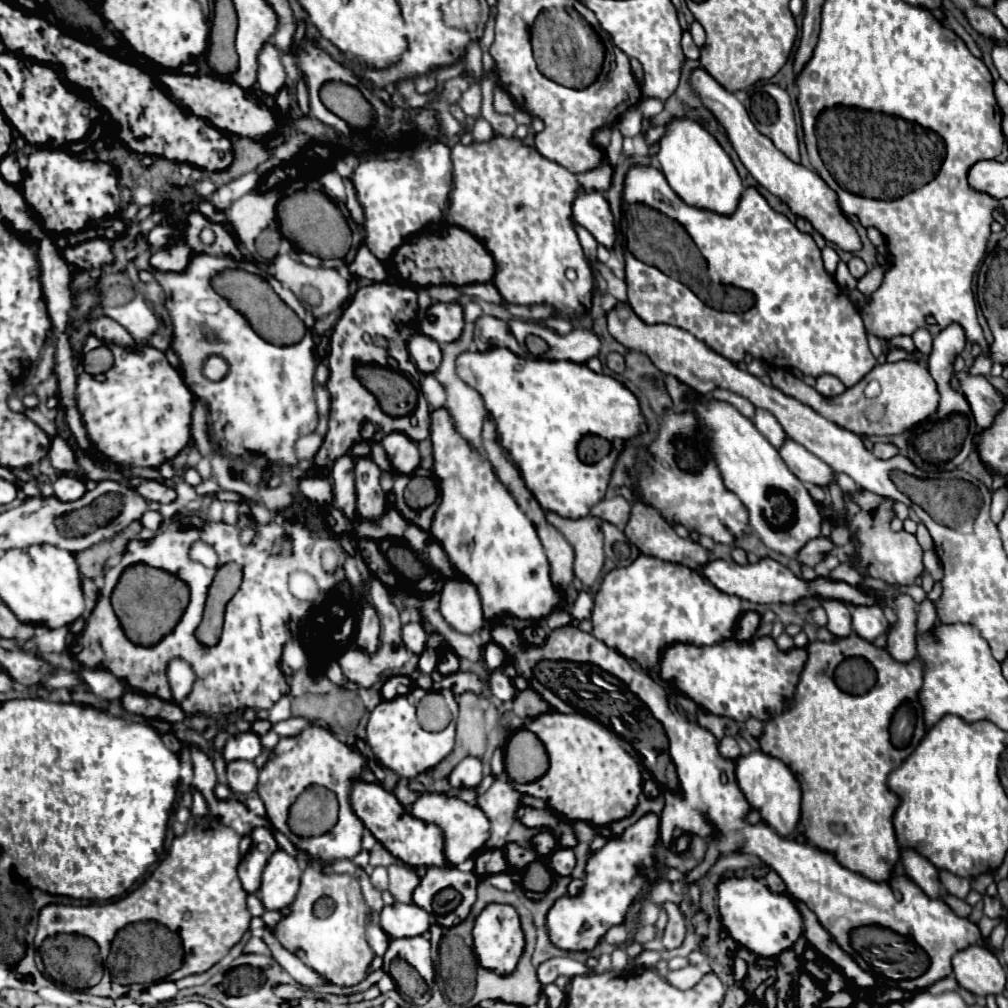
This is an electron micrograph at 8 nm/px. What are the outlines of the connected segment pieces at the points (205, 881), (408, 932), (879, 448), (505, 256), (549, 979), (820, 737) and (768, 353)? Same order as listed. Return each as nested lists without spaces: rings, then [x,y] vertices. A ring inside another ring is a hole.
[[[199,821],[181,837],[175,837],[167,857],[157,871],[123,899],[105,905],[47,905],[39,913],[35,945],[57,933],[77,933],[98,943],[99,958],[107,960],[115,933],[137,921],[157,921],[177,931],[183,939],[185,961],[179,971],[169,975],[171,981],[187,975],[203,973],[219,963],[243,933],[249,929],[251,913],[247,909],[247,893],[237,877],[241,835],[227,825],[209,827],[209,821]]]
[[[393,903],[381,911],[381,927],[389,937],[417,937],[429,931],[431,915],[415,903]]]
[[[875,443],[875,447],[873,447],[873,455],[879,457],[879,459],[891,459],[897,453],[899,451],[897,451],[897,447],[893,443]]]
[[[495,135],[485,143],[461,145],[457,143],[451,149],[453,161],[453,189],[447,207],[447,219],[453,225],[469,231],[477,237],[485,249],[491,253],[497,271],[493,277],[493,285],[499,289],[501,297],[515,305],[551,305],[559,317],[575,319],[585,315],[591,309],[593,299],[593,273],[583,255],[579,237],[573,229],[571,221],[571,203],[575,199],[577,187],[605,191],[611,183],[611,163],[609,157],[603,155],[601,163],[595,169],[573,175],[565,167],[555,161],[545,159],[537,149],[525,147],[519,139],[505,139]],[[567,269],[575,269],[577,279],[569,281],[565,277]]]
[[[553,957],[545,963],[541,963],[537,969],[537,977],[539,977],[541,985],[555,983],[555,979],[561,975],[575,977],[575,975],[583,975],[583,973],[589,973],[587,965],[581,961],[575,961],[571,957]]]
[[[851,633],[849,637],[835,639],[831,643],[813,641],[807,645],[807,655],[809,657],[805,661],[805,667],[801,671],[801,677],[793,695],[793,705],[765,723],[763,735],[759,737],[761,751],[783,761],[801,783],[801,789],[803,789],[801,823],[805,827],[805,837],[811,843],[815,843],[819,849],[833,853],[843,867],[871,881],[885,881],[891,877],[893,867],[901,855],[895,829],[893,829],[893,813],[899,805],[899,797],[887,789],[887,775],[913,753],[913,749],[919,745],[919,741],[925,735],[925,729],[921,729],[923,725],[921,709],[913,709],[909,704],[904,703],[893,713],[893,717],[891,717],[891,709],[895,709],[895,705],[899,705],[899,701],[905,701],[907,697],[917,697],[915,689],[923,687],[925,665],[919,657],[907,663],[899,663],[887,653],[885,647],[875,647],[871,641],[865,641],[855,633]],[[871,663],[877,669],[879,685],[875,685],[871,693],[865,693],[869,687],[873,687],[875,669]],[[833,671],[835,671],[837,685],[847,693],[839,693],[839,687],[835,685],[835,681],[831,681]],[[887,717],[891,717],[891,725],[889,725],[891,741],[887,741]],[[833,825],[841,825],[843,833],[835,833]]]
[[[633,165],[629,171],[627,171],[627,175],[625,175],[625,179],[623,179],[623,193],[621,193],[621,197],[623,197],[623,201],[627,201],[629,205],[635,205],[635,203],[645,203],[645,205],[649,205],[649,207],[653,207],[653,209],[659,209],[661,213],[667,213],[669,217],[673,217],[675,221],[679,221],[685,229],[687,229],[687,233],[693,237],[693,241],[695,241],[695,245],[699,247],[699,251],[701,251],[701,255],[705,257],[705,261],[707,261],[707,269],[709,269],[709,277],[715,277],[715,279],[725,279],[725,283],[731,283],[731,285],[735,285],[735,287],[743,287],[743,289],[747,289],[747,291],[751,291],[753,295],[755,295],[755,305],[749,309],[749,311],[745,311],[745,313],[741,313],[741,315],[737,315],[737,313],[725,313],[725,315],[721,315],[721,311],[715,311],[715,309],[707,309],[707,305],[695,295],[695,293],[691,293],[691,289],[687,287],[687,285],[683,285],[683,283],[675,283],[675,281],[671,281],[671,277],[667,277],[667,275],[663,275],[661,271],[657,271],[657,269],[649,269],[649,267],[641,267],[641,261],[639,259],[635,259],[635,257],[631,257],[631,253],[625,253],[625,271],[627,271],[627,277],[625,277],[625,283],[627,283],[627,293],[629,293],[629,305],[631,305],[631,309],[637,313],[637,317],[639,319],[643,319],[645,323],[667,323],[667,325],[677,325],[677,327],[681,327],[681,329],[685,329],[685,331],[689,331],[691,335],[695,335],[697,339],[701,339],[701,341],[705,341],[713,351],[717,351],[717,353],[721,353],[723,357],[727,357],[729,361],[733,361],[733,363],[739,363],[739,361],[743,361],[743,357],[745,357],[745,353],[751,353],[753,357],[757,357],[757,359],[763,359],[763,361],[767,361],[767,365],[771,365],[771,367],[783,367],[783,369],[799,369],[803,375],[813,375],[813,377],[819,377],[819,375],[825,375],[825,373],[831,373],[831,375],[835,375],[837,379],[841,379],[843,381],[843,385],[845,387],[853,387],[855,383],[859,383],[873,367],[875,367],[875,363],[877,363],[877,359],[873,357],[873,353],[871,353],[871,349],[869,349],[869,345],[867,345],[867,333],[865,333],[865,327],[863,327],[863,319],[861,319],[861,315],[859,315],[859,311],[857,311],[857,307],[849,301],[849,297],[847,297],[847,293],[845,293],[845,297],[843,297],[843,289],[825,273],[825,269],[823,269],[823,261],[821,261],[821,249],[815,245],[815,241],[813,241],[813,237],[811,235],[807,235],[807,233],[801,233],[785,215],[781,215],[781,213],[777,213],[769,203],[767,203],[767,199],[755,189],[755,187],[747,187],[745,191],[743,191],[743,195],[741,195],[741,199],[739,199],[739,205],[737,205],[737,209],[731,213],[731,215],[719,215],[719,213],[715,213],[715,211],[709,211],[709,209],[699,209],[699,207],[693,207],[693,205],[687,205],[671,187],[669,187],[669,183],[667,183],[667,179],[663,177],[663,173],[659,171],[659,169],[655,169],[653,165]]]

